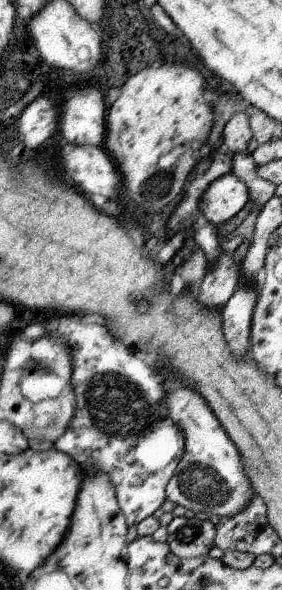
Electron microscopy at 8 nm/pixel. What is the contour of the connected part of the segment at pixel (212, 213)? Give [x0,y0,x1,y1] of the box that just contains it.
[200,172,250,226]

